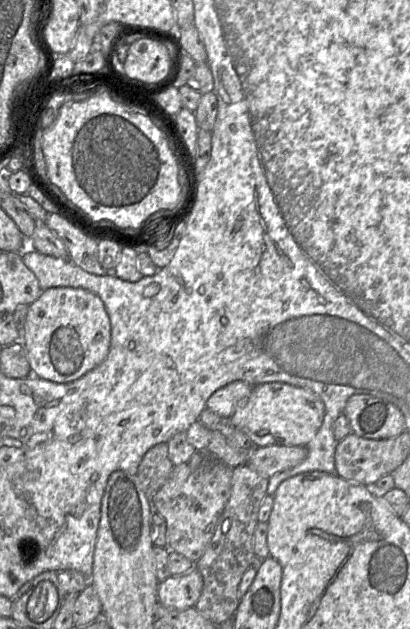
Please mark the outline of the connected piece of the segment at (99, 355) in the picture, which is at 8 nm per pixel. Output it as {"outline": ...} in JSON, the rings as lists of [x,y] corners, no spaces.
{"outline":[[[72,287],[43,290],[29,305],[24,347],[32,376],[56,383],[76,381],[101,364],[110,351],[111,322],[103,301],[94,293]]]}

